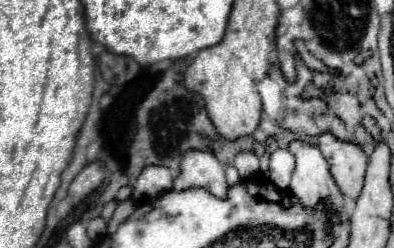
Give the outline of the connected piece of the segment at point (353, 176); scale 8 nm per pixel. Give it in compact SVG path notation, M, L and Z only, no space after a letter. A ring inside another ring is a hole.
M331 133L319 135L319 149L329 163L329 171L341 193L345 197L357 199L361 195L369 163L363 149L353 143L343 143Z

